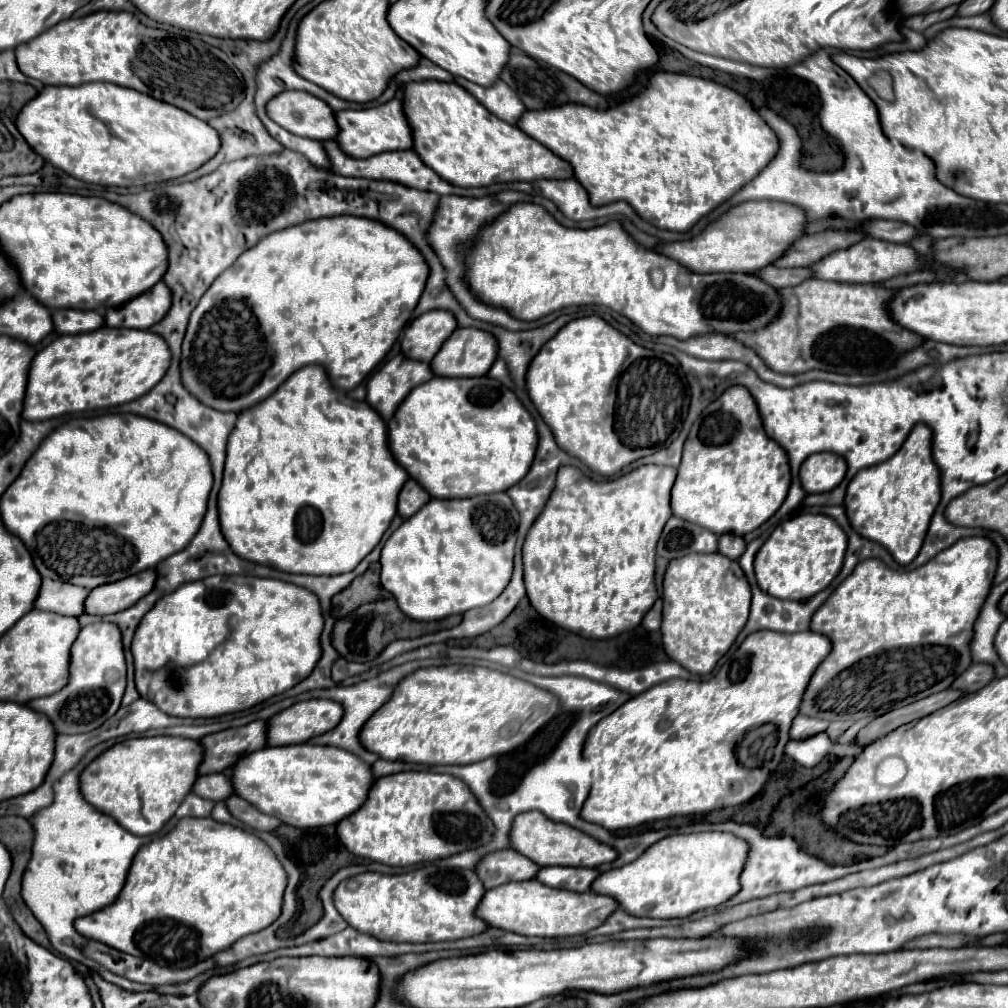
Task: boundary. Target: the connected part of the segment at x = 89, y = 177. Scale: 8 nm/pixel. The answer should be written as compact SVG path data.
M104 82L81 86L45 86L21 108L15 126L33 152L45 162L77 180L101 186L129 188L179 178L189 170L197 170L197 166L209 160L219 146L217 132L207 122L169 106L167 102L157 102L155 98L149 98L137 90Z

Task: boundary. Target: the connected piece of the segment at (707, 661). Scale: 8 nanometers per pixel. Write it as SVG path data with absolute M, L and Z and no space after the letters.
M719 552L671 560L663 576L661 636L665 654L693 674L709 674L745 626L749 604L751 588L737 560Z

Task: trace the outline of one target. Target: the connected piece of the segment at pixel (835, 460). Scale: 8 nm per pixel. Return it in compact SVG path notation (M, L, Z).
M831 452L811 454L799 468L801 488L807 494L821 494L833 490L845 476L845 460Z

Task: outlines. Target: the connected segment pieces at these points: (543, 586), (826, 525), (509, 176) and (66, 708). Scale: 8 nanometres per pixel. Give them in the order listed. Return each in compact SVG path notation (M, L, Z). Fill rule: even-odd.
M647 464L647 466L639 466L627 474L623 474L621 478L609 480L609 482L595 482L589 480L587 476L583 476L581 470L573 468L573 466L561 466L557 472L557 480L555 480L555 488L543 508L543 512L537 516L537 520L533 522L533 526L527 532L527 538L523 542L523 580L525 580L525 588L527 588L527 598L531 602L531 606L549 622L575 632L579 636L617 636L625 630L631 630L633 626L639 626L639 622L643 620L645 612L655 604L657 600L657 588L653 582L653 574L655 574L655 544L657 538L665 526L665 522L671 516L671 508L669 508L669 498L671 498L671 486L675 482L677 470L669 468L669 466L655 466L655 464Z
M799 514L799 516L793 516L793 518L785 520L783 524L779 524L771 532L771 536L763 542L763 546L759 548L759 552L755 556L755 562L753 562L757 584L759 584L759 588L763 592L767 592L769 596L775 596L775 598L807 600L813 594L827 588L831 584L831 580L837 576L837 572L843 566L845 548L847 548L847 536L837 526L837 522L833 518L823 516L823 514Z
M425 80L425 82L411 82L403 94L403 112L407 116L409 128L413 130L413 150L417 156L435 170L445 182L455 186L489 186L497 182L533 182L539 178L571 178L573 170L565 160L555 156L549 148L527 136L513 124L503 122L501 118L493 116L487 108L483 108L465 88L455 82L439 82L439 80Z
M97 622L81 628L71 646L69 678L65 688L51 696L29 700L27 706L45 714L57 734L83 734L99 728L109 720L121 704L125 692L125 656L121 646L121 632L109 622Z

